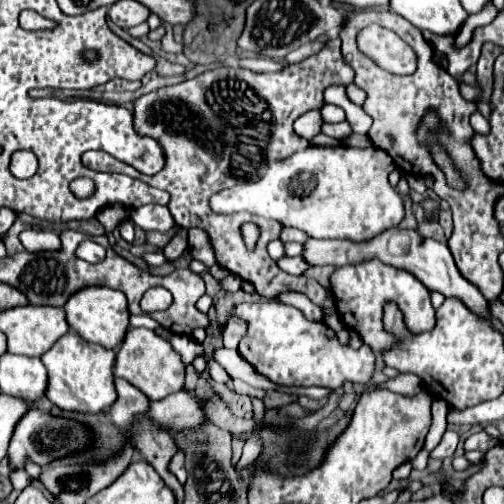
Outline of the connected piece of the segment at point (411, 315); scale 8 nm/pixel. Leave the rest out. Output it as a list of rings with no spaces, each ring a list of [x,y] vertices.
[[[371,260],[365,264],[355,266],[341,266],[331,276],[331,290],[335,296],[335,306],[341,316],[341,320],[347,324],[347,328],[357,330],[367,346],[371,346],[375,352],[381,352],[383,348],[391,346],[391,336],[383,330],[383,304],[387,300],[397,302],[399,310],[403,312],[405,324],[413,334],[427,332],[435,326],[435,310],[429,300],[429,290],[409,272],[385,266],[379,260]]]

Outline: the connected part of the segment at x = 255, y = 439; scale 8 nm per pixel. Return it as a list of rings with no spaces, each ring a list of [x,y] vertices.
[[[257,431],[253,432],[252,435],[245,443],[241,458],[237,462],[237,468],[243,469],[250,465],[260,454],[263,446],[262,439],[255,435]]]

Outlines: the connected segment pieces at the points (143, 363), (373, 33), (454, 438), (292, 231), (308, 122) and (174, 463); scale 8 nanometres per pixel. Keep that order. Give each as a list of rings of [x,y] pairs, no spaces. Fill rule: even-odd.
[[[129,328],[117,350],[113,374],[139,388],[149,400],[163,400],[163,396],[175,394],[185,386],[185,362],[181,360],[181,354],[175,352],[167,340],[147,328]]]
[[[377,24],[367,26],[357,36],[359,50],[383,70],[397,75],[411,75],[417,68],[413,50],[391,30]]]
[[[447,430],[445,432],[445,436],[443,436],[443,440],[441,440],[441,444],[429,454],[433,460],[443,460],[443,458],[451,458],[453,456],[453,452],[455,452],[455,448],[457,448],[457,442],[459,442],[459,434],[457,432],[451,432],[451,430]]]
[[[283,228],[281,240],[283,242],[299,242],[299,244],[303,244],[305,240],[309,240],[309,236],[305,232],[301,232],[299,228]]]
[[[311,110],[311,112],[305,112],[303,116],[299,116],[299,120],[295,120],[295,132],[299,136],[303,136],[305,140],[311,140],[313,136],[317,136],[321,132],[321,124],[323,124],[321,112]]]
[[[179,450],[179,452],[173,456],[173,460],[171,460],[171,464],[169,464],[169,470],[177,476],[177,480],[179,480],[181,484],[185,484],[187,470],[185,470],[185,452],[183,452],[183,450]]]

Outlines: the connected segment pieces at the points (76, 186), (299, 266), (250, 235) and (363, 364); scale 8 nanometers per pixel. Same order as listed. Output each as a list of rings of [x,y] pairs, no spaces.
[[[77,178],[77,180],[73,180],[71,182],[71,190],[77,194],[77,196],[89,196],[93,190],[93,186],[91,186],[93,182],[91,180],[87,180],[87,178]]]
[[[297,256],[297,258],[281,258],[279,262],[279,268],[281,270],[285,270],[287,274],[303,274],[307,268],[311,268],[309,264],[307,264],[307,260],[303,260],[301,256]]]
[[[246,223],[241,227],[241,232],[246,247],[249,250],[255,250],[255,244],[259,240],[259,226],[253,223]]]
[[[275,300],[273,302],[253,302],[253,304],[245,302],[245,304],[237,306],[235,316],[239,316],[239,318],[249,322],[249,330],[247,330],[247,334],[239,342],[239,354],[257,372],[267,376],[275,384],[283,384],[283,386],[325,386],[325,388],[337,390],[345,380],[367,384],[371,374],[373,374],[375,356],[373,356],[371,348],[367,348],[365,344],[359,350],[343,346],[329,326],[325,326],[323,322],[307,320],[293,306],[287,306],[287,304],[281,304],[281,302],[275,302]]]

